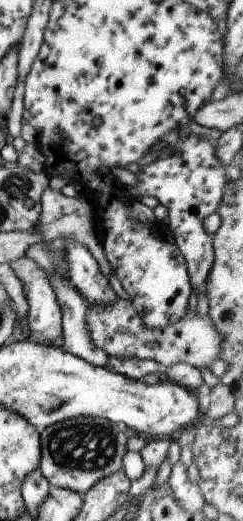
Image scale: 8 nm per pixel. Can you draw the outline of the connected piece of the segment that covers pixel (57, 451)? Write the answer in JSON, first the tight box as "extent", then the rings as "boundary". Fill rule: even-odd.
{"extent":[39,416,128,495],"boundary":[[[83,416],[55,422],[39,433],[40,474],[51,487],[82,495],[98,480],[123,470],[122,456],[128,452],[127,437],[123,427],[103,418]]]}

